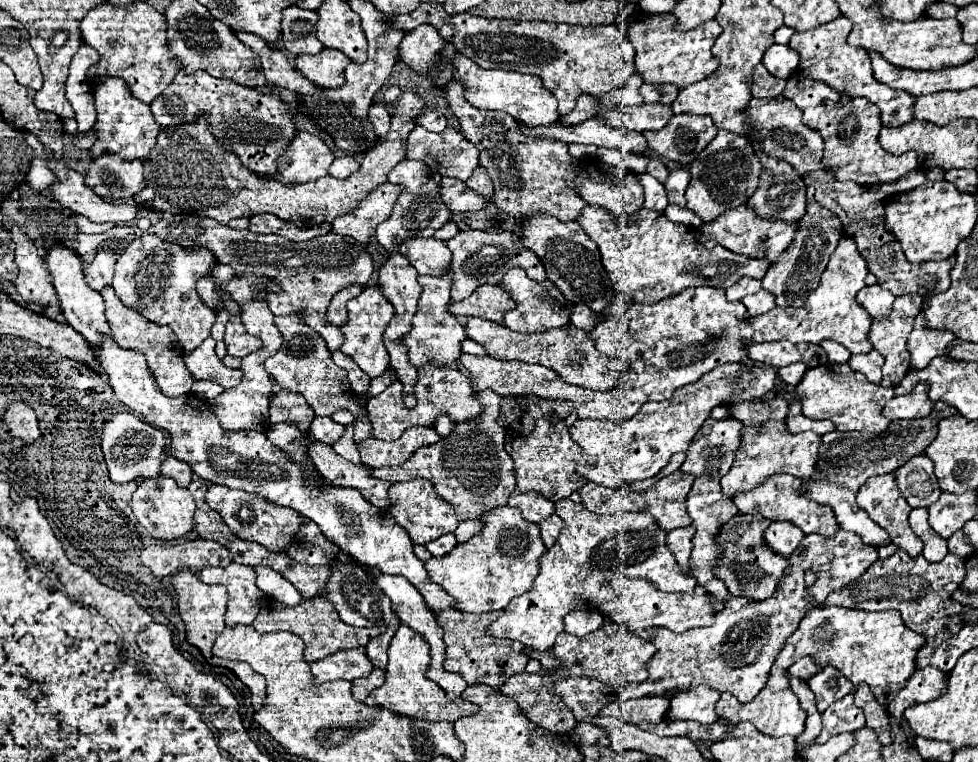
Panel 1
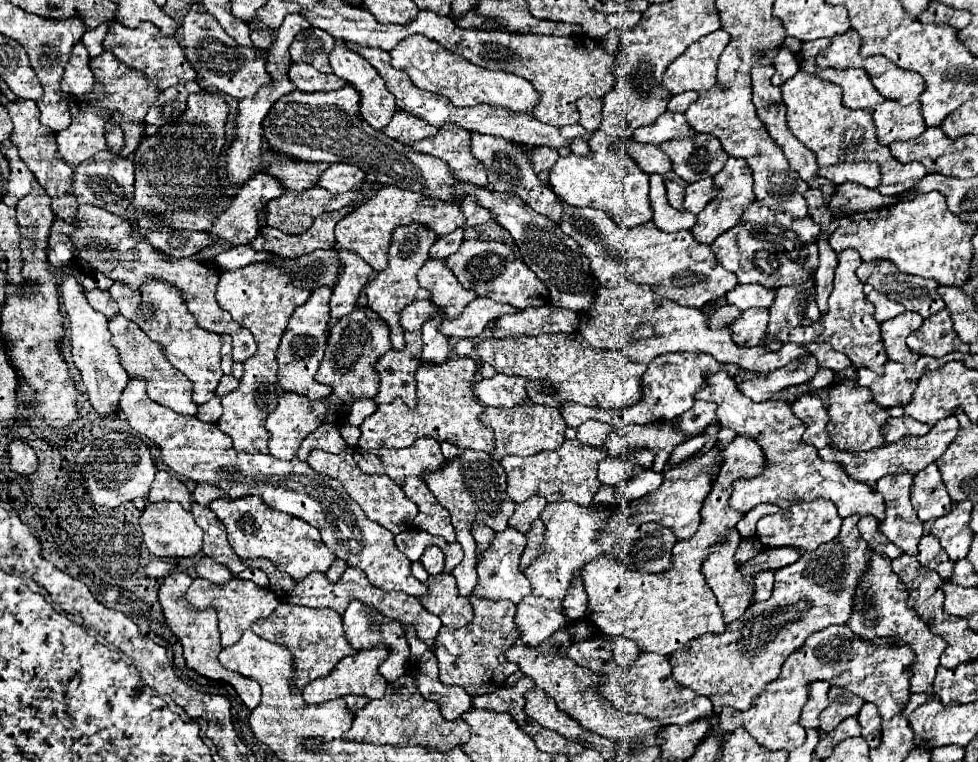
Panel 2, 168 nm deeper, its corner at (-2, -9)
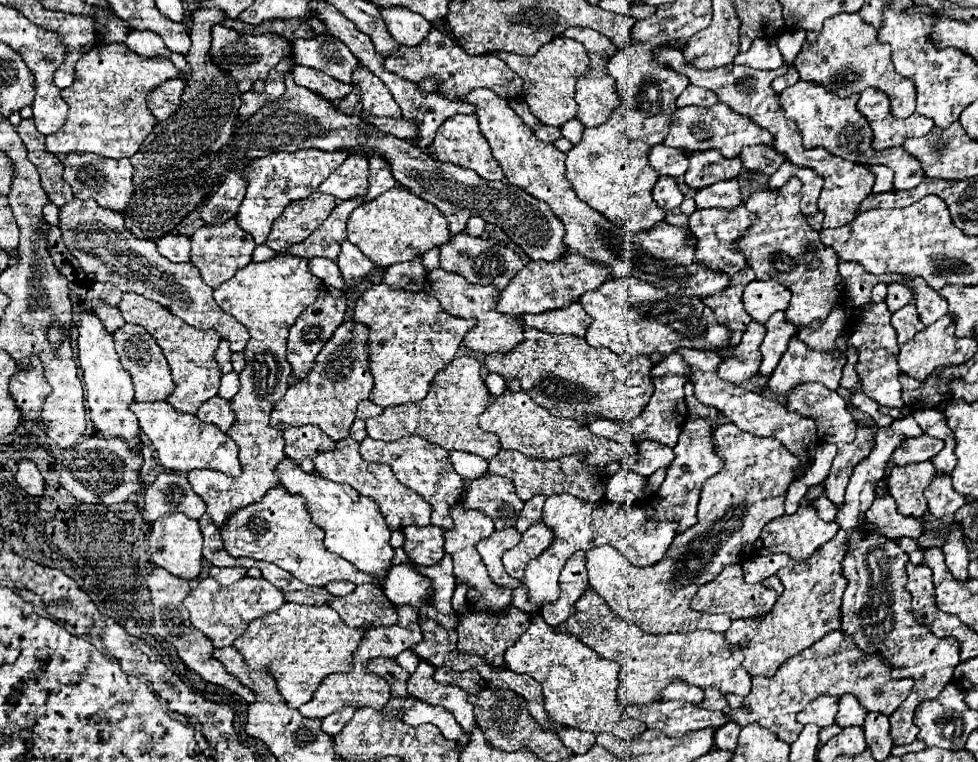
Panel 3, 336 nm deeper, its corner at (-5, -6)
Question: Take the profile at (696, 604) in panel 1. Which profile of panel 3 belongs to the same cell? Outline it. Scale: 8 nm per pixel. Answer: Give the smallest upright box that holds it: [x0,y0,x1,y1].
[586,423,800,633]

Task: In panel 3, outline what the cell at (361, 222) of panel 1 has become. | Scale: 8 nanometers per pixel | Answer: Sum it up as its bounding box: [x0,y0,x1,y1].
[348,187,452,267]

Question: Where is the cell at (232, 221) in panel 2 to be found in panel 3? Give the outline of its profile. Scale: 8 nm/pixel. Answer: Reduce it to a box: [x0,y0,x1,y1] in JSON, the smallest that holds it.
[190,217,256,289]

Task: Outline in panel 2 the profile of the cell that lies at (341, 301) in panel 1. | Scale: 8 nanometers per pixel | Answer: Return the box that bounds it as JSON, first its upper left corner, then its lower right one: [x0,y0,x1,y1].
[331,250,373,318]

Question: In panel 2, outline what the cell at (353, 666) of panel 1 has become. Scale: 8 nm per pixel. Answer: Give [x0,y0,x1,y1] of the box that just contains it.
[303,646,389,704]

